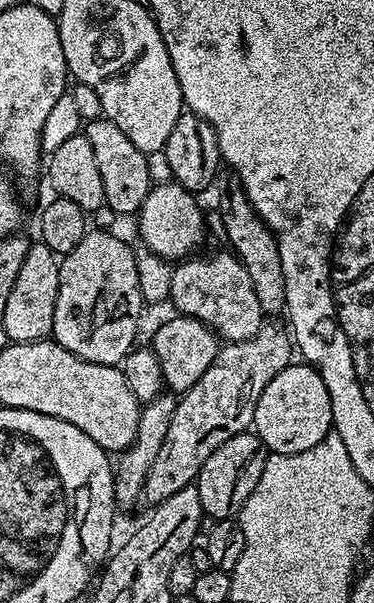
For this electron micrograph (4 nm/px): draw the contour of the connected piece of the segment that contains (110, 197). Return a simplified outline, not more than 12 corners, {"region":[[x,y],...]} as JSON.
{"region":[[105,117],[86,123],[105,206],[138,215],[147,155]]}

